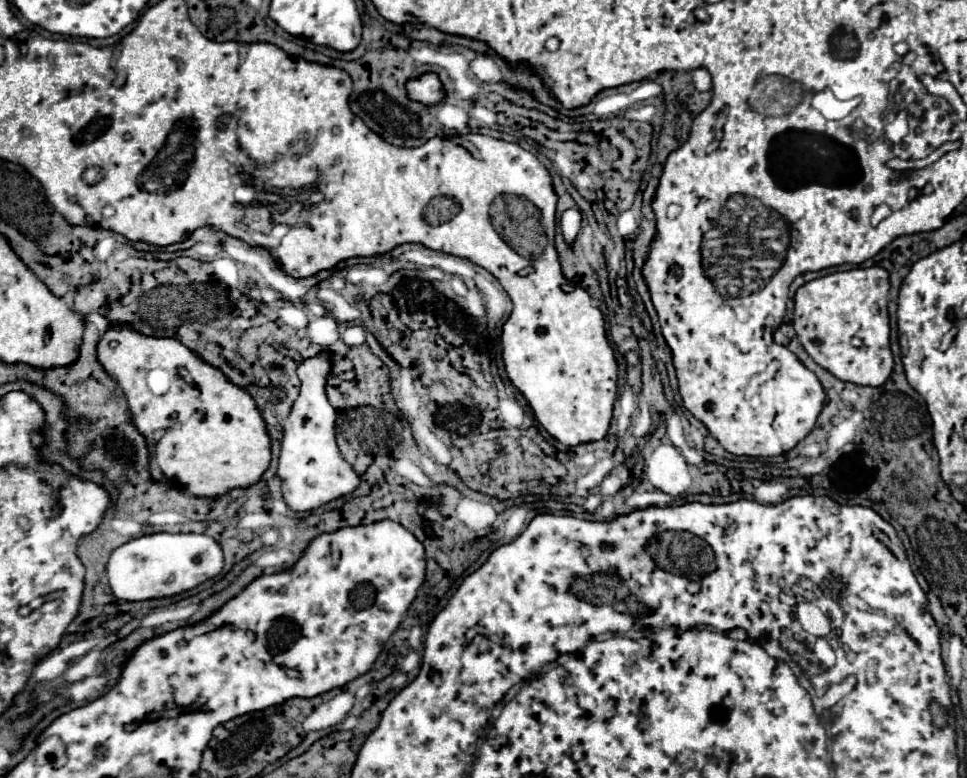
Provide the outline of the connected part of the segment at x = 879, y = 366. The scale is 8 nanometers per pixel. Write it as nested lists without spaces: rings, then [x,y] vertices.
[[[883,267],[837,271],[813,279],[795,293],[793,327],[805,351],[841,381],[879,387],[893,371],[889,349],[889,273]]]

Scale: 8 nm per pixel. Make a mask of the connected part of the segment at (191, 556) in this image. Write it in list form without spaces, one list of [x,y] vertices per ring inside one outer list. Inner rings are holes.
[[[153,533],[117,547],[107,561],[111,591],[121,601],[145,601],[173,597],[213,579],[223,569],[221,545],[209,535]]]

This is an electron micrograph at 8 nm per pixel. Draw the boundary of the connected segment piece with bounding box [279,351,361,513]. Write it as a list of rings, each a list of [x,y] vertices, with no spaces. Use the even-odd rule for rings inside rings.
[[[321,351],[315,357],[305,359],[299,365],[297,375],[301,379],[301,393],[285,423],[285,435],[279,455],[279,477],[283,481],[281,487],[285,503],[293,511],[305,513],[319,509],[333,499],[353,493],[361,479],[355,469],[343,459],[335,441],[337,411],[329,405],[325,397],[327,377],[331,375],[331,353]]]

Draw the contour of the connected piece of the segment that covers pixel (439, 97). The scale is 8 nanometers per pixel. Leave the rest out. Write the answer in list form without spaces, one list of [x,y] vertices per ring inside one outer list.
[[[423,73],[419,77],[413,77],[405,83],[405,89],[409,89],[407,95],[411,101],[419,101],[423,105],[437,105],[445,99],[443,83],[437,73]]]

